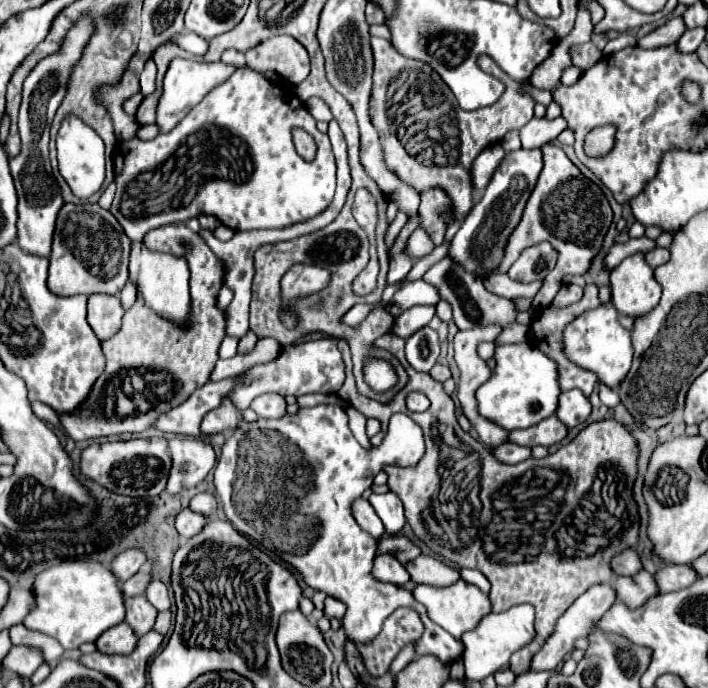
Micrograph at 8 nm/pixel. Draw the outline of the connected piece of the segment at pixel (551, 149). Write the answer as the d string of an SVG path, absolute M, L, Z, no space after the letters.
M546 144L542 146L542 154L544 154L544 170L538 178L538 184L532 196L528 198L528 204L524 208L524 214L518 226L510 234L500 266L492 270L492 274L506 272L510 264L516 260L516 254L520 254L524 248L532 244L548 240L558 252L562 278L550 280L550 286L546 286L546 292L538 292L536 296L536 300L540 302L538 308L542 308L542 302L550 302L556 296L558 288L562 286L564 276L582 276L590 270L592 258L600 252L604 236L612 224L612 208L604 192L568 160L564 150L552 144Z

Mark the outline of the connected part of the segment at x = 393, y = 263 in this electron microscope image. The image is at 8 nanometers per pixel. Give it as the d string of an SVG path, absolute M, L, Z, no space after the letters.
M416 214L415 217L410 219L401 229L398 238L394 240L394 246L389 250L390 255L390 272L388 272L388 282L400 282L404 280L404 276L408 274L408 270L412 268L411 259L404 252L407 239L415 229L420 225L420 216Z

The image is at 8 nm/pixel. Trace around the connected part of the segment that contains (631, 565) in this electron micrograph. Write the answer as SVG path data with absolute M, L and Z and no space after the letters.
M626 550L612 560L612 570L616 576L636 576L642 568L644 566L636 550Z

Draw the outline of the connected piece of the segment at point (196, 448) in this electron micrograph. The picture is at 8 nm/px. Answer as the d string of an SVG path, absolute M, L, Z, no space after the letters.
M172 438L168 450L172 458L172 474L168 478L166 492L170 494L194 488L216 464L212 446L198 438Z

